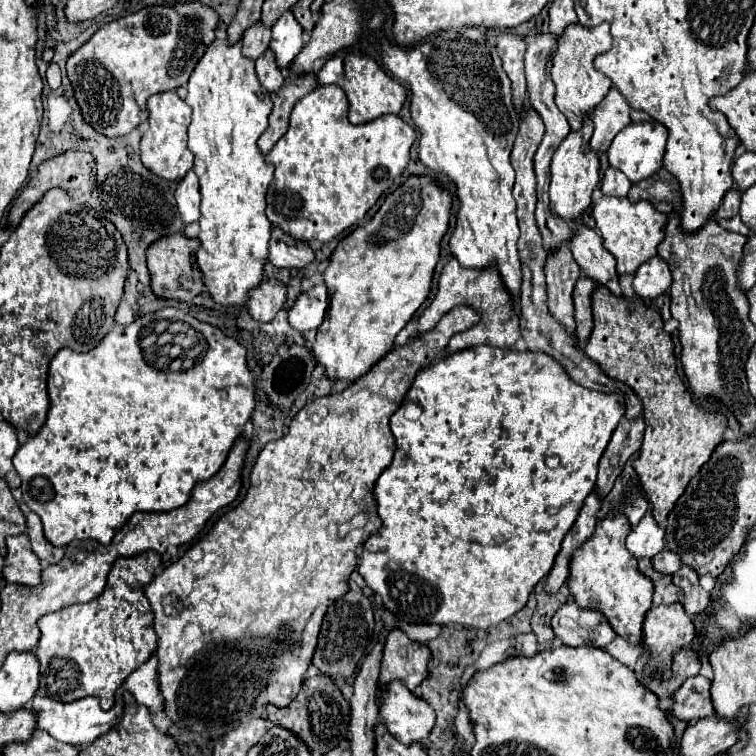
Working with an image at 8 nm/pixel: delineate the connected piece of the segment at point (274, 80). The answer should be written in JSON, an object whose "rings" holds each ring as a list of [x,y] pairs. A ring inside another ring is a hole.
{"rings":[[[265,51],[265,53],[255,61],[255,67],[257,67],[257,77],[259,77],[261,85],[263,85],[269,93],[277,91],[277,89],[285,83],[285,77],[283,77],[281,69],[277,67],[275,55],[271,55],[271,51]]]}

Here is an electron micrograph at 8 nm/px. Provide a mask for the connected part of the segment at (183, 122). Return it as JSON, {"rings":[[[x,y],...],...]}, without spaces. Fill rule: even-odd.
{"rings":[[[165,91],[151,95],[147,101],[147,109],[149,109],[149,131],[143,133],[141,137],[141,161],[155,175],[169,181],[181,181],[195,161],[193,151],[187,147],[187,127],[191,123],[191,107],[175,91]]]}

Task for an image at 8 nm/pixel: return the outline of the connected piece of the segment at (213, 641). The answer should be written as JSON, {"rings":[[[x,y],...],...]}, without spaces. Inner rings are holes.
{"rings":[[[471,305],[453,307],[433,329],[395,347],[345,391],[307,403],[295,415],[287,433],[267,443],[259,453],[249,475],[251,485],[245,499],[229,509],[177,563],[167,567],[145,587],[155,615],[155,633],[159,637],[155,657],[159,661],[159,689],[165,699],[163,711],[173,723],[185,727],[195,723],[205,723],[205,727],[231,725],[251,717],[263,705],[273,703],[277,707],[287,707],[297,697],[311,655],[315,653],[323,615],[335,599],[347,593],[349,577],[357,569],[355,549],[381,527],[373,489],[395,453],[395,437],[389,419],[411,389],[415,373],[441,357],[455,333],[475,323],[479,323],[479,311]],[[343,525],[349,525],[349,531],[343,531]],[[169,603],[175,603],[175,607],[181,605],[181,611],[177,611],[179,617],[165,613]],[[247,635],[265,643],[271,663],[269,671],[265,655],[251,655],[251,651],[247,651],[237,659],[237,641]],[[241,667],[249,669],[253,675],[243,681],[243,687],[237,685],[235,677],[235,671]]]}

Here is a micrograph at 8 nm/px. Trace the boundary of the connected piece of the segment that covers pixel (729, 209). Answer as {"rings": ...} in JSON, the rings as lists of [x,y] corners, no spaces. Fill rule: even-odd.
{"rings":[[[729,191],[723,197],[723,201],[721,201],[721,207],[717,211],[717,217],[719,219],[731,219],[731,217],[735,217],[739,213],[739,203],[741,203],[739,199],[741,199],[741,195],[737,191]]]}

